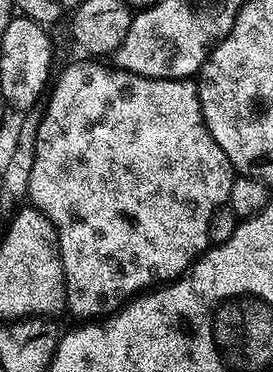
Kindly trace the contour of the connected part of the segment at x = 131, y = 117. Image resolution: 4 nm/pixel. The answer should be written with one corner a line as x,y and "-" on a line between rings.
83,58
72,64
60,76
60,81
51,89
46,103
43,105
41,125
38,126
36,145
34,146
33,169
30,170
27,199
31,207
37,208
50,218
56,228
60,243
60,257
64,267
64,303
67,311
73,312
76,318
108,318
119,312
133,296
163,285
165,282
179,280
210,247
208,231
210,230
210,214
216,208
227,204
230,186
234,179
234,169
230,158
222,154
222,146
214,142
210,130
204,124
204,115
200,109
200,89
195,79
159,80
146,78
138,74
130,74
110,68
102,68
101,63

